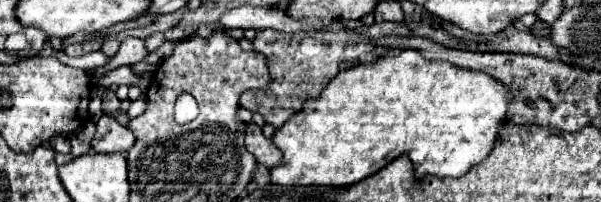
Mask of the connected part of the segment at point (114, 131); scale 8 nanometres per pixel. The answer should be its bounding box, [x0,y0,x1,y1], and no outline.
[92,116,134,154]

